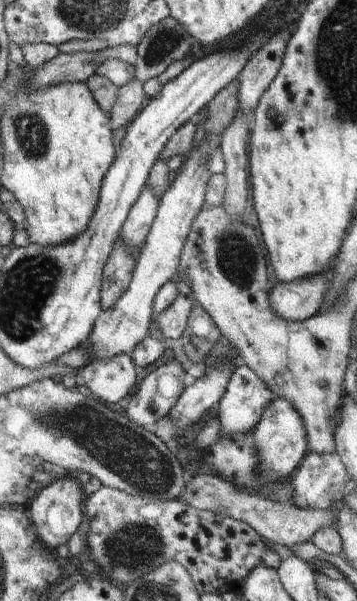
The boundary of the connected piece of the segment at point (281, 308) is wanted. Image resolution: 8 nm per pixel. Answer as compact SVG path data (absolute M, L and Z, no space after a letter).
M330 269L322 275L302 277L290 283L276 283L270 290L268 303L272 305L274 313L286 321L302 322L317 315L324 305L324 293L328 291L332 273Z

